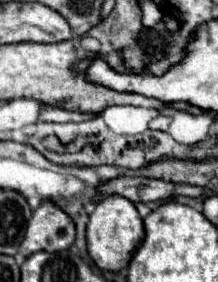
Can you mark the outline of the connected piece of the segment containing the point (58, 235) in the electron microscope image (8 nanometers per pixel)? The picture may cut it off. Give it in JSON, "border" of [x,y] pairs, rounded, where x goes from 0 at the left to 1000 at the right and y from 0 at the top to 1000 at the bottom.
{"border":[[[211,709],[147,752],[110,858],[92,865],[92,908],[128,915],[156,894],[275,894],[321,879],[339,844],[339,780],[239,709]]]}

